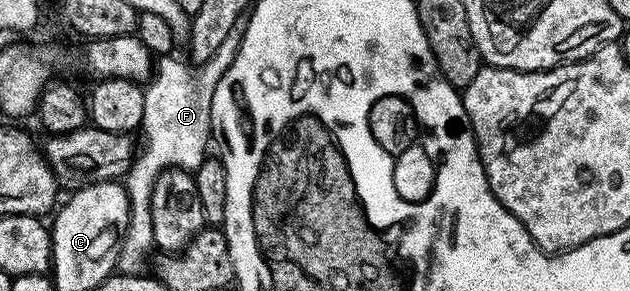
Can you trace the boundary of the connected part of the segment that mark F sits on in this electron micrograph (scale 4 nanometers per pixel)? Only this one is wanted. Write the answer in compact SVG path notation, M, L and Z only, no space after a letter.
M239 19L237 25L233 25L233 29L229 29L229 34L226 35L222 45L217 48L217 53L213 53L213 57L209 57L209 61L202 63L196 75L189 68L183 67L182 61L175 59L174 54L162 56L154 64L153 74L143 93L145 97L145 113L143 114L143 126L141 128L143 145L141 141L141 146L138 148L132 165L125 176L125 186L129 197L129 225L127 231L123 234L123 243L120 246L119 262L117 264L118 270L122 274L144 274L149 267L149 256L156 250L155 238L153 237L151 198L153 197L153 185L157 181L157 177L161 177L161 173L171 167L178 167L180 171L194 173L203 164L203 160L208 158L207 139L209 143L209 136L211 135L211 98L221 81L221 77L225 77L225 73L229 73L229 65L233 65L233 61L237 57L246 28L247 19Z

